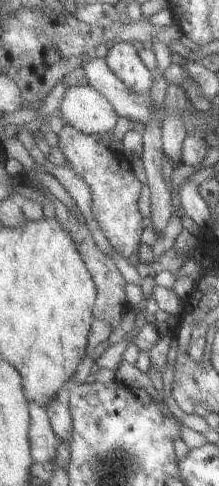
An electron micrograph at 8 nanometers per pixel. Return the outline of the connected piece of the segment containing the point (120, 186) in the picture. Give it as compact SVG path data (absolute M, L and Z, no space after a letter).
M67 124L58 133L57 147L64 154L65 166L73 169L91 186L92 210L102 233L115 251L130 260L141 246L143 215L139 213L137 203L144 185L135 177L132 168L123 169L115 151L107 147L101 134L87 135Z

